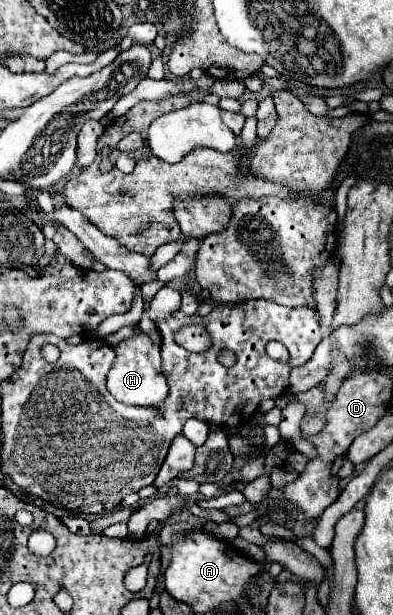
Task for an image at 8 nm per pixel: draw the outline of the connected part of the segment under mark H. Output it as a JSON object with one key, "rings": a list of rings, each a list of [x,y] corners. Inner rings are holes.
{"rings":[[[135,327],[133,337],[121,341],[113,349],[115,349],[117,357],[107,375],[107,387],[109,387],[111,395],[125,405],[157,405],[157,403],[161,403],[165,399],[165,395],[169,393],[169,385],[161,371],[161,353],[159,353],[161,343],[151,341],[147,333],[143,333],[139,327]]]}

